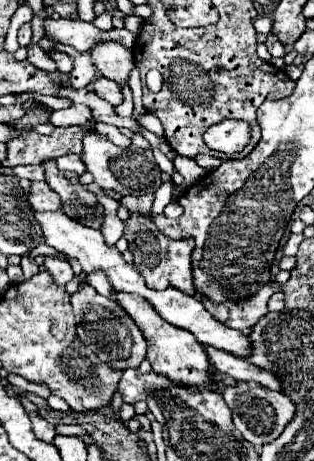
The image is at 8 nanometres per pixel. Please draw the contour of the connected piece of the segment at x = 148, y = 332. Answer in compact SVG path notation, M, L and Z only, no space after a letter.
M114 291L114 301L136 321L140 327L144 339L148 341L148 361L152 363L152 369L160 375L168 375L168 379L176 383L184 383L188 387L212 387L218 389L212 379L208 379L208 371L212 371L212 365L208 363L208 355L204 351L204 345L198 343L198 339L188 333L186 329L172 327L168 321L164 321L156 309L142 299L140 295L130 295L130 293L120 293Z

